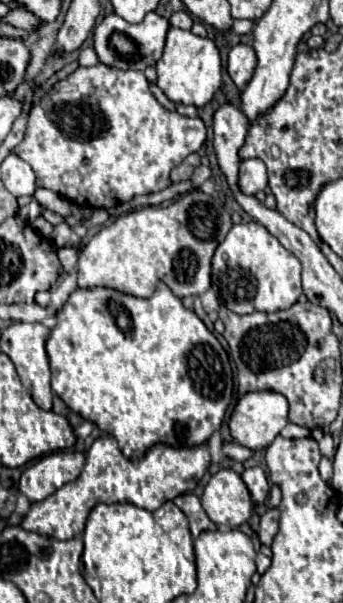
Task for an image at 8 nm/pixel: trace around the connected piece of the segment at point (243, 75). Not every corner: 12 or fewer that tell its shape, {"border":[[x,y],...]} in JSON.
{"border":[[236,45],[228,55],[228,73],[244,89],[256,71],[250,45]]}

